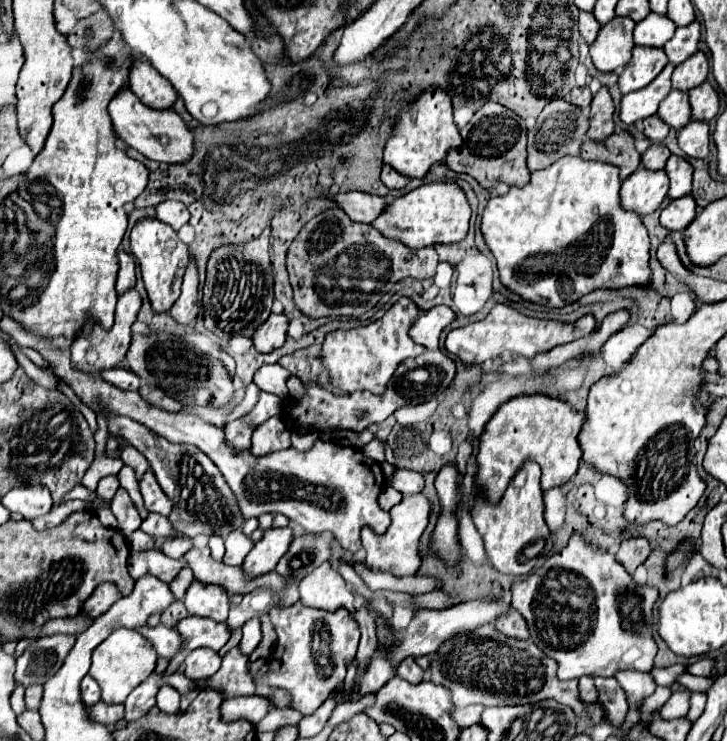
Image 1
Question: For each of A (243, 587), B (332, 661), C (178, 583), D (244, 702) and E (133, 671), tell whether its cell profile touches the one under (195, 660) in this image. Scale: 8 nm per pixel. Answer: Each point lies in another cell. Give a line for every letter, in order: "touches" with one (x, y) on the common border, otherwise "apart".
A: apart
B: apart
C: apart
D: apart
E: apart

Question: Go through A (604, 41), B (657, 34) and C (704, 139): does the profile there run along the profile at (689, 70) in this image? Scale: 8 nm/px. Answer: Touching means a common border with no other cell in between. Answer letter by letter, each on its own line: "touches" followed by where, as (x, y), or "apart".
A: apart
B: apart
C: apart

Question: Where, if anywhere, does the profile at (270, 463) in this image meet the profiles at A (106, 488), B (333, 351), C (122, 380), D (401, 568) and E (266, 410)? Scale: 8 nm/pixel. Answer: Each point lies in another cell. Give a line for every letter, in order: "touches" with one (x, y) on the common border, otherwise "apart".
A: touches (102, 478)
B: apart
C: touches (116, 385)
D: touches (373, 530)
E: apart

